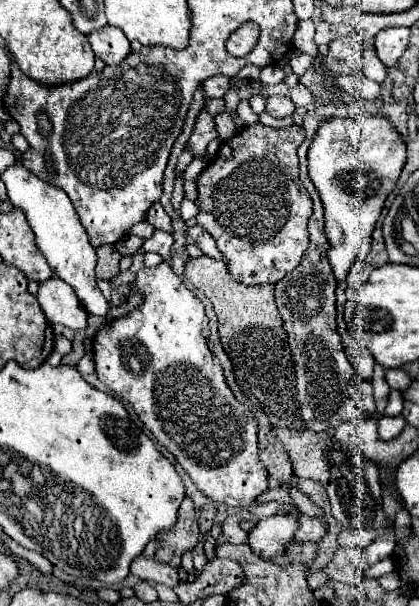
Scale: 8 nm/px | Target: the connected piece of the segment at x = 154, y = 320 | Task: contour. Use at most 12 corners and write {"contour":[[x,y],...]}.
{"contour":[[163,262],[93,344],[97,378],[219,504],[269,490],[259,422]]}

